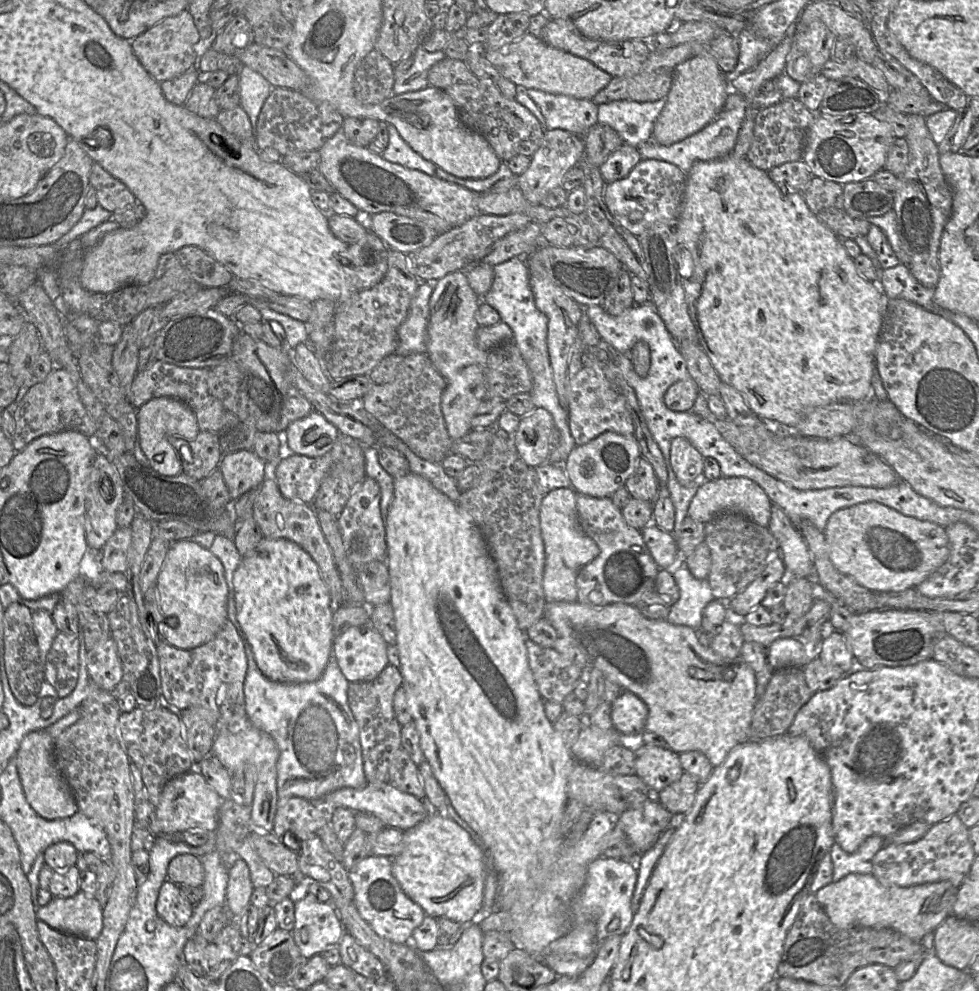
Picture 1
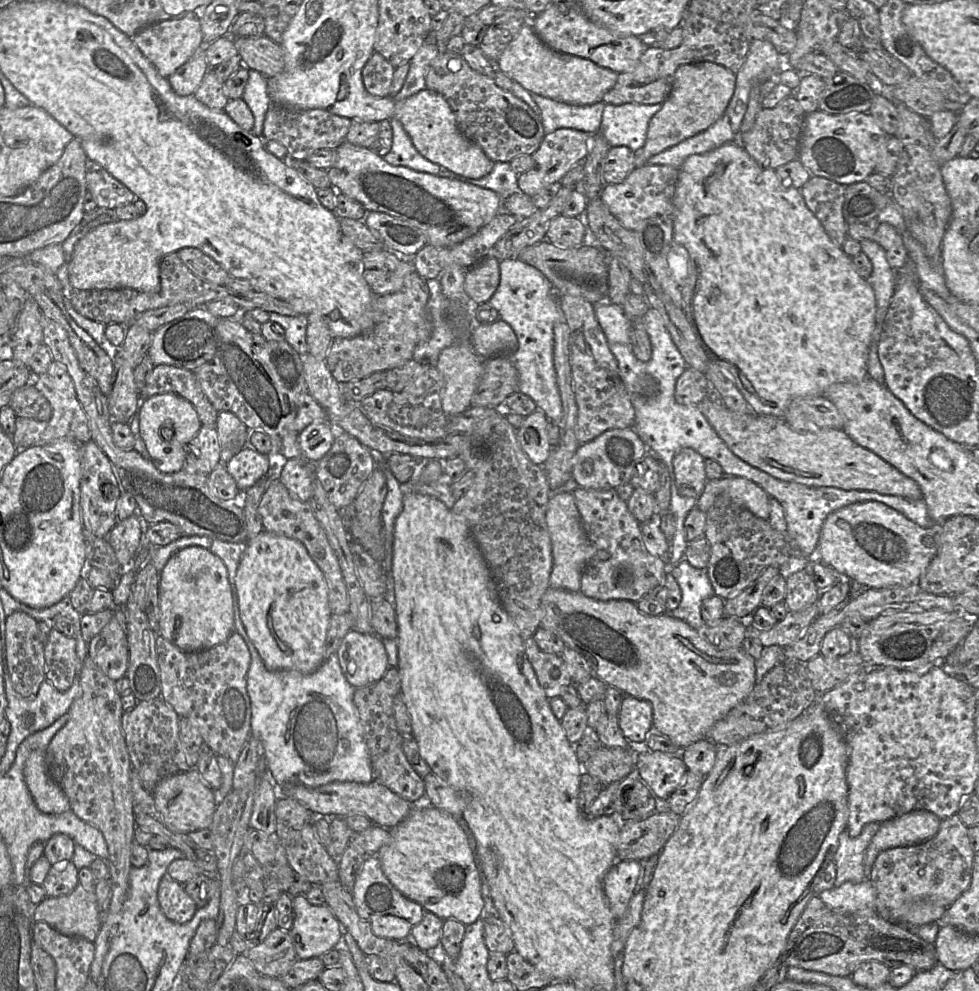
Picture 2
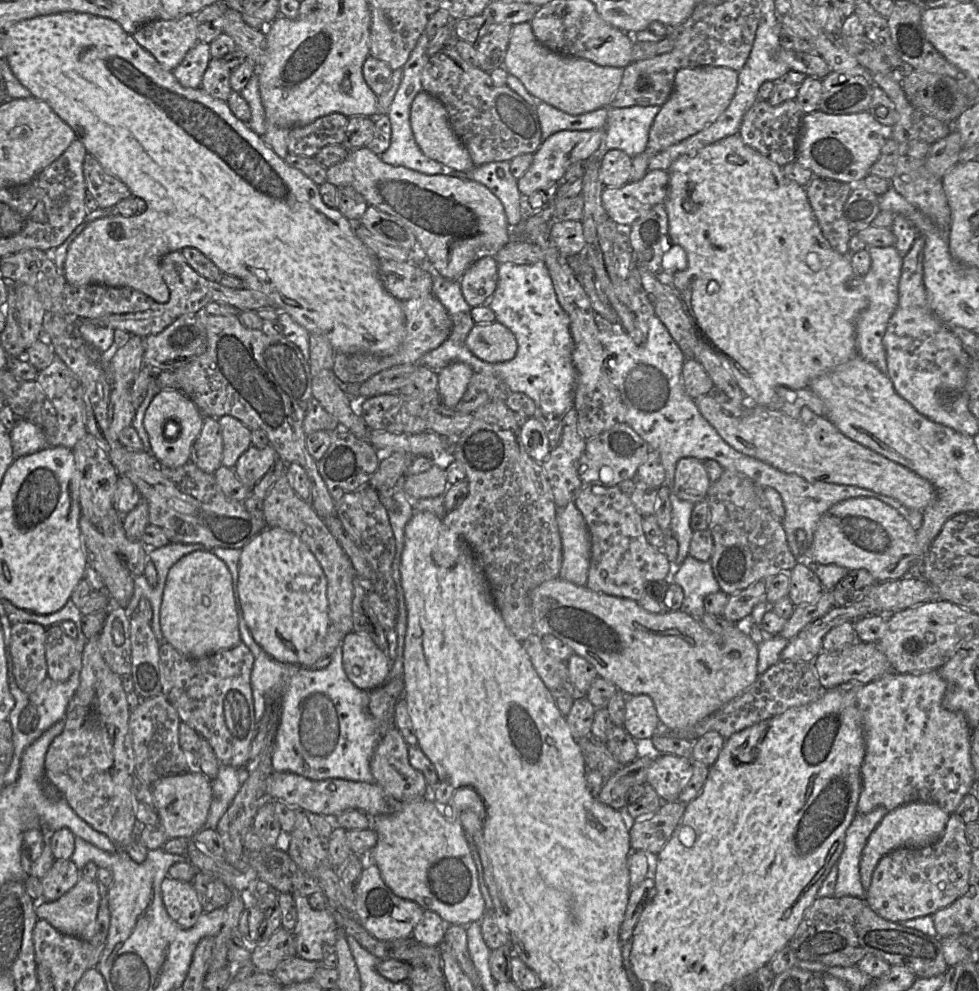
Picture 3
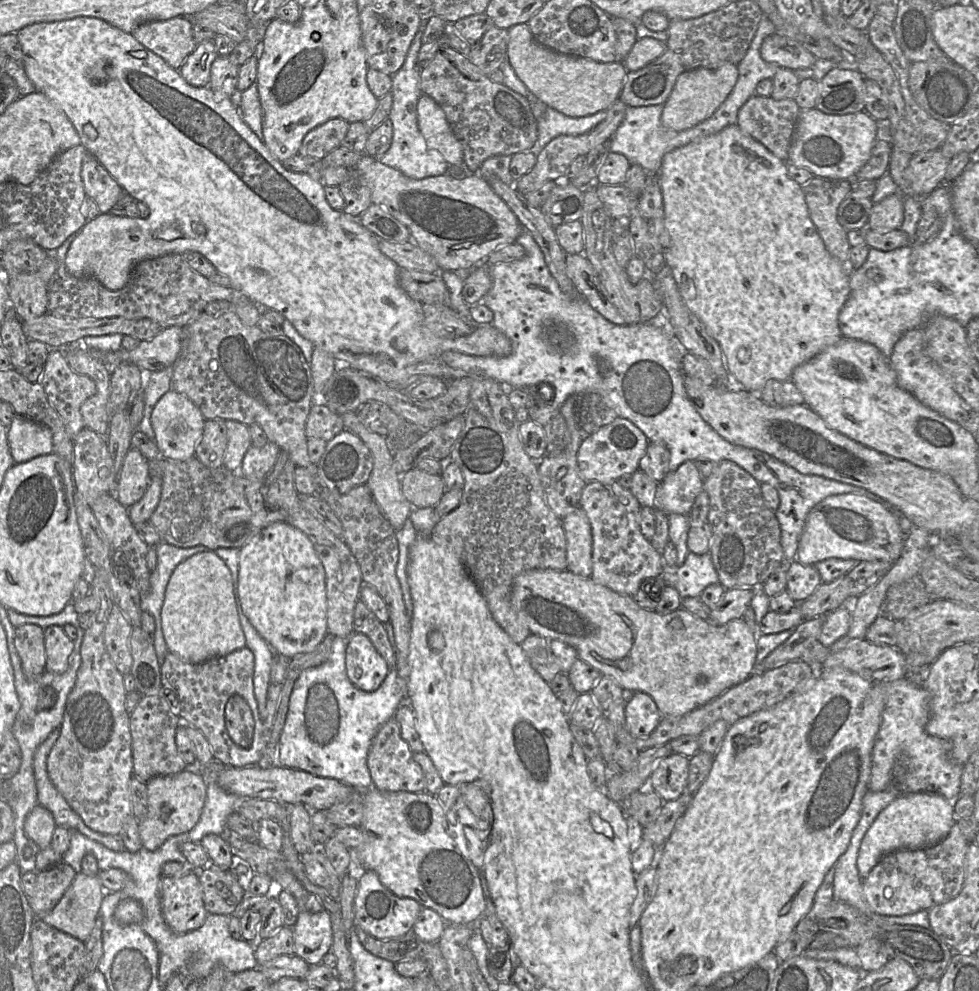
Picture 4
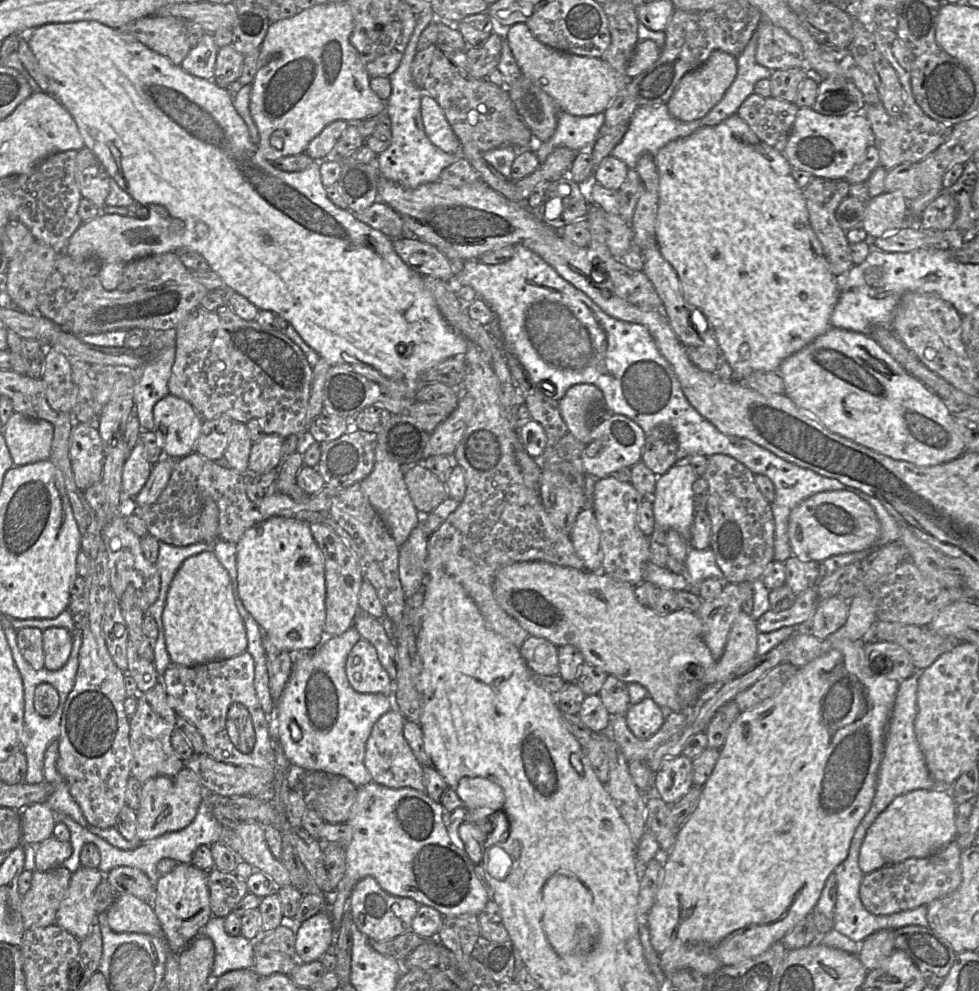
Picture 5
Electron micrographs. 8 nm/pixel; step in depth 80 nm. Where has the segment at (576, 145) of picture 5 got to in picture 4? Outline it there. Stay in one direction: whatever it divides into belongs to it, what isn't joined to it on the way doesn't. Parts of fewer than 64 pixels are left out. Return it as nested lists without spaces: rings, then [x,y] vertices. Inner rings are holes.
[[[547,106],[538,118],[538,138],[532,151],[537,155],[553,138],[559,135],[587,133],[606,118],[607,111],[584,117],[570,117]]]

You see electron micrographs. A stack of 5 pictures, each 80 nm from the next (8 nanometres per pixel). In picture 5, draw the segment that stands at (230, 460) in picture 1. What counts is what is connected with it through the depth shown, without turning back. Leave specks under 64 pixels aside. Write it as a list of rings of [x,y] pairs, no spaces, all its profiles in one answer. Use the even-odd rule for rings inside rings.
[[[266,434],[258,442],[253,442],[248,461],[247,475],[258,475],[282,464],[282,447],[285,439],[278,434]]]

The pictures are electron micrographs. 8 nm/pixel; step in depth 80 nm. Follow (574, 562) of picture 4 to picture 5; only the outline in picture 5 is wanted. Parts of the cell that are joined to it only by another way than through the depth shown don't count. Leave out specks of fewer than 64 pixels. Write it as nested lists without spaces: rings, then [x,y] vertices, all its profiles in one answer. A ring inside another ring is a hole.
[[[584,508],[578,514],[569,537],[577,555],[584,563],[584,570],[593,573],[602,571],[600,531],[591,508]]]

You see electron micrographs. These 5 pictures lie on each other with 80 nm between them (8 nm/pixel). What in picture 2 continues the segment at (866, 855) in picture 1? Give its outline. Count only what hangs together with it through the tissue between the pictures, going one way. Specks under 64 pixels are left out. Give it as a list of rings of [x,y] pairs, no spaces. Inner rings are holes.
[[[871,822],[864,826],[857,837],[850,837],[847,830],[839,836],[839,844],[834,855],[836,879],[834,887],[845,882],[860,883],[866,879],[864,871],[865,851],[880,827],[880,823]]]

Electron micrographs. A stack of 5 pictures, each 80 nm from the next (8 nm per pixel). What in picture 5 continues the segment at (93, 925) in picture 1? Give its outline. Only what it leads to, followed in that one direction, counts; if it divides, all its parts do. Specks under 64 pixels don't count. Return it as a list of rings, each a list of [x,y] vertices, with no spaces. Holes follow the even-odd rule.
[[[80,866],[71,876],[68,890],[55,915],[55,924],[78,940],[84,939],[97,920],[94,893],[105,878],[98,869]]]

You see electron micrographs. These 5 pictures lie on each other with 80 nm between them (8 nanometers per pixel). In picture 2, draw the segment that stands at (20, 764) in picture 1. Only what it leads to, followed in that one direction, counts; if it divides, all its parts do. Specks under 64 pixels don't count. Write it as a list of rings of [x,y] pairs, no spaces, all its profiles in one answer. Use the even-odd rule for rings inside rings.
[[[33,750],[23,770],[25,782],[37,808],[45,814],[62,814],[71,810],[70,801],[50,776],[46,763],[46,750]]]

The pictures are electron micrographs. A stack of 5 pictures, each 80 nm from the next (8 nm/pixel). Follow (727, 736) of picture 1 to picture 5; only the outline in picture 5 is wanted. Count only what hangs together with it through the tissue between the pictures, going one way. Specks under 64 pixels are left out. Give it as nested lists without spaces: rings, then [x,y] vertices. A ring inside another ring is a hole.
[[[545,561],[515,562],[503,566],[499,569],[493,583],[493,591],[495,599],[501,606],[501,608],[510,616],[515,618],[530,636],[545,638],[557,647],[564,645],[572,645],[576,647],[581,652],[584,658],[584,662],[601,668],[608,675],[612,675],[627,684],[637,682],[644,686],[649,693],[649,697],[651,697],[666,712],[684,711],[679,700],[678,688],[684,682],[685,677],[687,677],[688,675],[692,675],[694,678],[700,681],[704,685],[704,687],[707,687],[737,672],[741,667],[743,667],[746,663],[748,663],[757,656],[759,631],[757,629],[756,622],[752,619],[750,615],[746,614],[743,610],[739,612],[738,616],[733,622],[723,655],[719,660],[715,660],[709,648],[702,639],[702,622],[695,613],[692,613],[691,611],[688,611],[686,609],[679,608],[673,613],[660,615],[651,608],[642,606],[637,601],[634,595],[634,586],[632,586],[628,582],[616,580],[613,577],[603,573],[603,571],[593,573],[586,570],[578,570],[571,567],[559,566]]]

